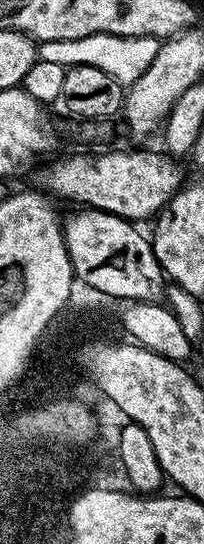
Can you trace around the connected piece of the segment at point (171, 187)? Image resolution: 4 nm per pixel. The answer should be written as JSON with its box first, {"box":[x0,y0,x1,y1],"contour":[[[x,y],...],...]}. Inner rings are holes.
{"box":[35,151,182,221],"contour":[[[108,151],[100,156],[68,155],[65,159],[55,159],[48,161],[53,163],[46,164],[36,175],[35,186],[41,192],[57,200],[69,199],[88,209],[109,211],[111,215],[120,215],[129,221],[159,216],[182,186],[180,167],[176,164],[179,162],[164,153]]]}

